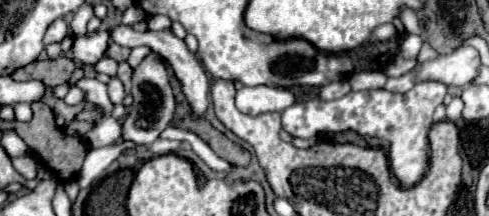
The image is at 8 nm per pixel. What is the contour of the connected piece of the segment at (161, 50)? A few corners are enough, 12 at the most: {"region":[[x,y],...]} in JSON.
{"region":[[123,24],[113,42],[147,46],[171,64],[193,118],[205,118],[209,76],[169,28],[137,32]]}

